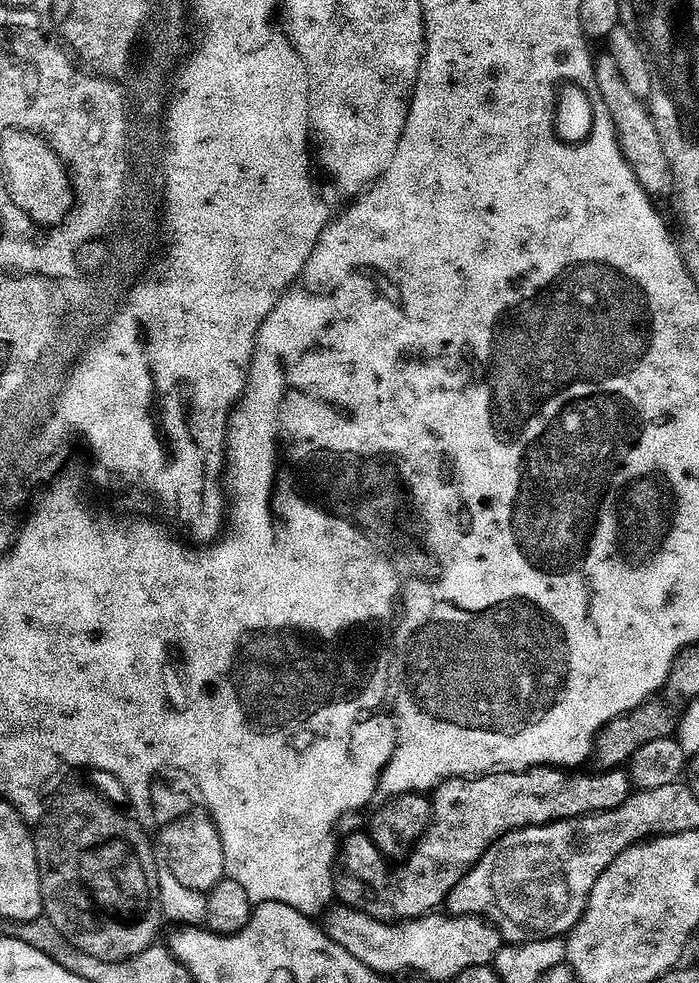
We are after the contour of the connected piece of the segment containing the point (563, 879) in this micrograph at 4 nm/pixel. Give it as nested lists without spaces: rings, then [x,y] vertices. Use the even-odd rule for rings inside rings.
[[[557,820],[554,824],[539,828],[518,828],[497,840],[474,866],[467,869],[462,882],[449,894],[447,911],[453,916],[479,916],[487,920],[509,945],[533,944],[540,940],[540,934],[546,934],[546,940],[550,940],[550,934],[559,934],[562,938],[562,930],[558,928],[558,922],[562,920],[560,916],[574,904],[570,884],[570,876],[574,874],[574,858],[582,856],[572,856],[570,820]]]

